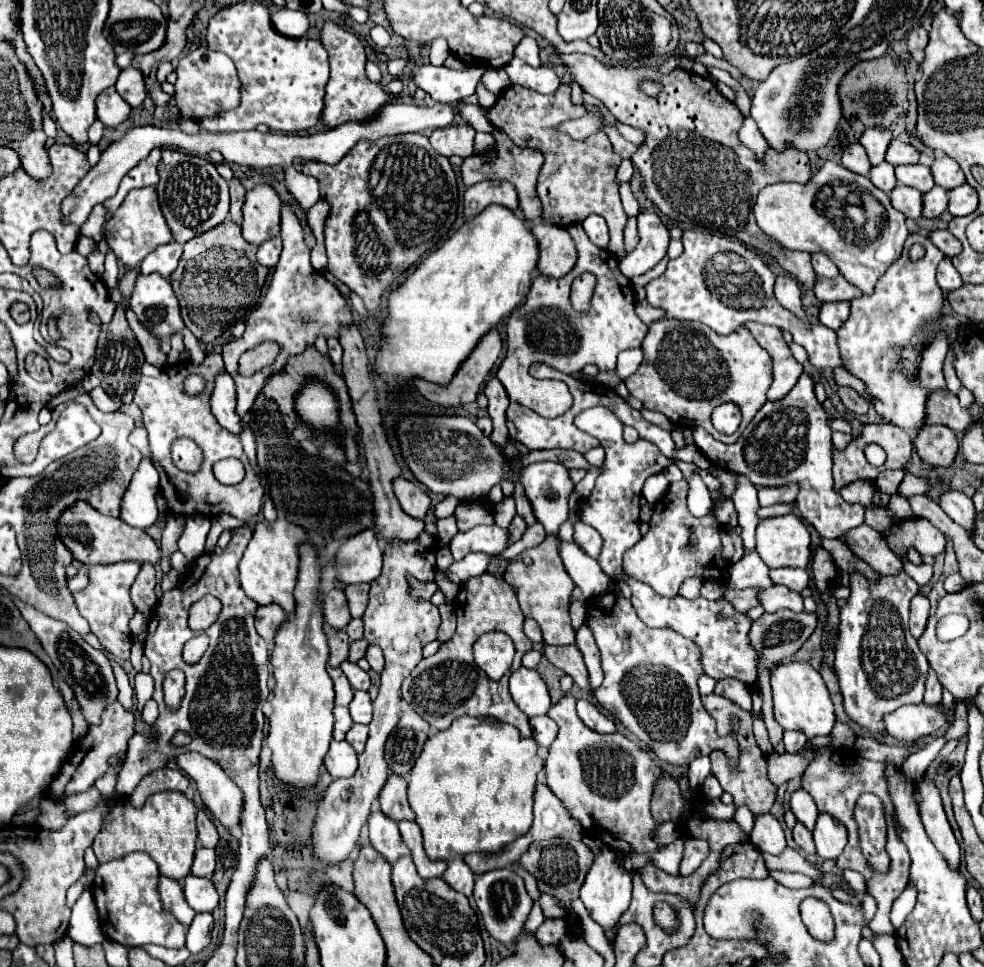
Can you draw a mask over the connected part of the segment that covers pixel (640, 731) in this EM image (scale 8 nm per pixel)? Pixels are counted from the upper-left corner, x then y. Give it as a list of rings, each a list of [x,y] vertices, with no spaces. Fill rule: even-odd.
[[[611,593],[587,601],[587,609],[589,609],[587,625],[595,635],[605,673],[603,685],[595,689],[595,699],[599,701],[599,705],[609,715],[619,719],[641,743],[653,749],[653,753],[669,765],[689,765],[693,759],[709,755],[713,749],[719,749],[721,741],[719,735],[715,733],[715,721],[703,709],[703,703],[699,699],[697,679],[703,673],[703,667],[699,661],[697,645],[671,629],[645,627],[645,623],[635,615],[631,601]]]

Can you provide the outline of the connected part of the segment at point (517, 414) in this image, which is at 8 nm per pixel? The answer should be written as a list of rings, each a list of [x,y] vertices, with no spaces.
[[[509,405],[507,409],[507,427],[509,427],[509,437],[513,441],[519,441],[523,443],[527,449],[555,449],[555,447],[561,447],[561,449],[575,449],[579,453],[587,453],[589,449],[593,447],[599,447],[599,441],[595,437],[589,437],[585,431],[579,431],[575,425],[573,425],[573,417],[577,415],[579,411],[567,411],[565,415],[561,417],[555,417],[555,419],[545,419],[521,405]]]

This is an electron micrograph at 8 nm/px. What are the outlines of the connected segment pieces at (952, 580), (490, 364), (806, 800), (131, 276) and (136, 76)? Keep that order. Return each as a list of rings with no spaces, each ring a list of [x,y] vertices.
[[[959,572],[949,575],[944,582],[944,588],[950,594],[961,592],[965,586],[966,583]]]
[[[493,329],[493,331],[489,331],[489,333],[481,339],[481,343],[477,345],[477,349],[475,349],[475,351],[469,355],[469,359],[459,367],[457,375],[453,377],[453,381],[451,381],[447,387],[443,387],[443,385],[431,385],[431,383],[421,381],[421,379],[417,379],[415,385],[417,385],[417,389],[421,391],[421,395],[423,395],[425,399],[429,399],[431,403],[437,403],[437,405],[441,405],[441,407],[457,407],[457,405],[473,403],[473,401],[477,399],[479,391],[481,391],[483,381],[487,379],[487,375],[491,373],[491,369],[493,369],[495,363],[497,363],[499,355],[501,355],[501,347],[503,347],[501,335],[499,335],[499,331]]]
[[[797,789],[791,795],[791,811],[795,813],[797,821],[801,821],[807,829],[813,829],[815,827],[819,809],[817,809],[815,801],[809,797],[809,793],[805,793],[803,789]]]
[[[129,269],[129,271],[123,275],[123,279],[119,281],[119,289],[121,289],[121,293],[123,293],[125,297],[131,295],[131,291],[133,291],[133,281],[137,279],[137,275],[139,275],[139,269]]]
[[[127,67],[121,71],[121,75],[115,83],[115,89],[131,107],[139,107],[143,103],[143,99],[147,97],[143,73],[137,71],[135,67]]]

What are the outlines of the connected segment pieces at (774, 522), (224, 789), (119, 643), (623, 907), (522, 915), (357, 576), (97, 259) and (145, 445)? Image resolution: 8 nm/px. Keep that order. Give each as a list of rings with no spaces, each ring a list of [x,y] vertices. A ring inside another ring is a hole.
[[[789,513],[783,517],[763,519],[757,525],[757,553],[769,569],[809,565],[811,537],[805,523]]]
[[[185,753],[177,757],[177,765],[187,773],[201,793],[205,807],[221,821],[229,831],[237,833],[243,813],[243,793],[241,789],[225,775],[225,771],[201,753]]]
[[[125,561],[125,563],[113,563],[113,565],[91,565],[89,585],[81,593],[73,593],[79,613],[89,621],[95,637],[113,657],[119,657],[119,659],[129,659],[129,651],[131,651],[129,619],[135,615],[137,609],[129,599],[129,589],[139,569],[141,565],[137,565],[137,561]]]
[[[601,845],[601,849],[579,889],[579,899],[585,903],[591,919],[605,929],[613,927],[619,921],[619,917],[627,911],[627,907],[631,903],[631,873],[615,863],[615,853],[613,853],[613,849],[609,849],[609,845]]]
[[[507,867],[489,871],[489,873],[481,873],[475,879],[473,897],[475,897],[475,903],[477,903],[481,917],[485,921],[487,933],[501,943],[515,943],[517,937],[521,935],[523,923],[525,923],[525,919],[533,907],[533,899],[529,897],[523,879]]]
[[[375,529],[349,537],[335,555],[337,579],[345,585],[371,583],[381,573],[383,551],[375,537]]]
[[[95,243],[95,251],[88,257],[88,264],[90,269],[98,276],[102,275],[105,270],[104,262],[105,256],[100,252],[98,243]]]
[[[136,427],[129,435],[129,442],[141,451],[142,455],[151,457],[147,432],[144,427]]]

